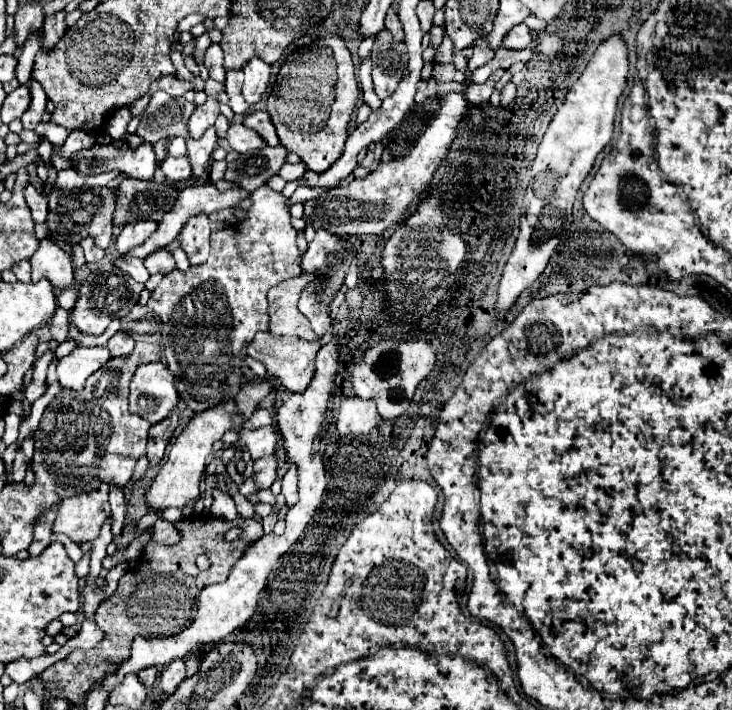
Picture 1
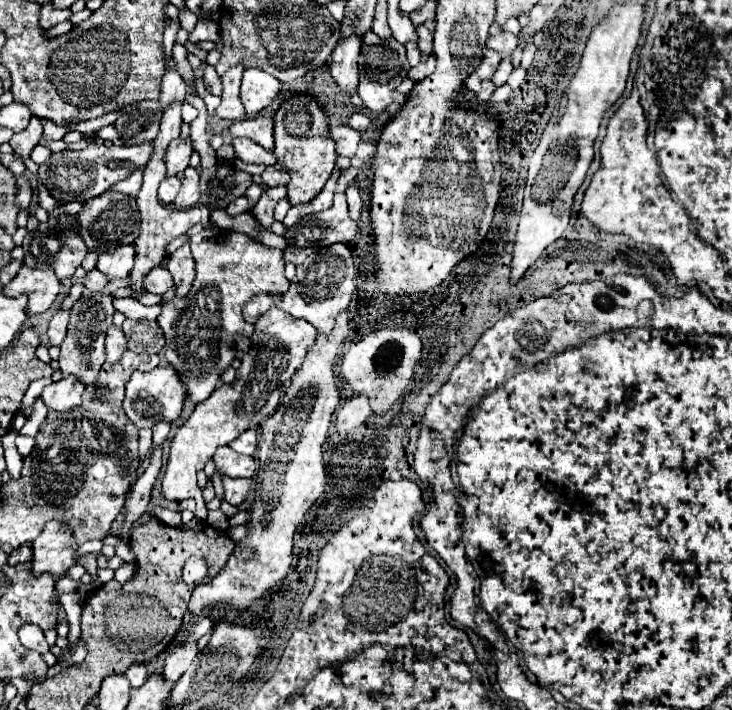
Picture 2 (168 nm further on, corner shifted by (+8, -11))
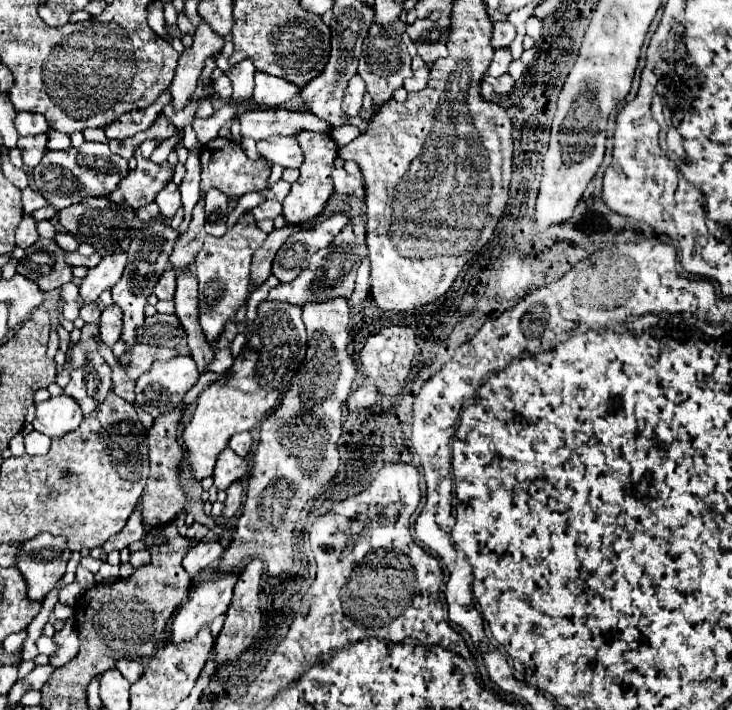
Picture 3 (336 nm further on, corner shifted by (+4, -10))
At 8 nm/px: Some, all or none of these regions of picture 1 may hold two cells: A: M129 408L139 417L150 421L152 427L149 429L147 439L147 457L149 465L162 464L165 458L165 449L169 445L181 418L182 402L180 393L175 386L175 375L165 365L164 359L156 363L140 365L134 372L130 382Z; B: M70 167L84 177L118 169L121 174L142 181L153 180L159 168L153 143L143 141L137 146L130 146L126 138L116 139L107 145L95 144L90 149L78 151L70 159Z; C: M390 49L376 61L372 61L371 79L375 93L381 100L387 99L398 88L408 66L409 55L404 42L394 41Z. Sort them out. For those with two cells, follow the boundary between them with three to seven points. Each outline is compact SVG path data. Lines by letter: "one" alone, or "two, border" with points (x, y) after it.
A: two, border (180, 407), (175, 408), (164, 419), (153, 424)
B: one
C: one

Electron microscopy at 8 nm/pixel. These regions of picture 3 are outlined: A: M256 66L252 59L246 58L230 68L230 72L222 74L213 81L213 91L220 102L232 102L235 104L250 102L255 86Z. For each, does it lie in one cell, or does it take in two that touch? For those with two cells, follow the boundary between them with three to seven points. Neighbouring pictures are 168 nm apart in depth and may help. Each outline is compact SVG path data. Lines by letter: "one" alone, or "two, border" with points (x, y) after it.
A: two, border (227, 74), (232, 88), (229, 100)

